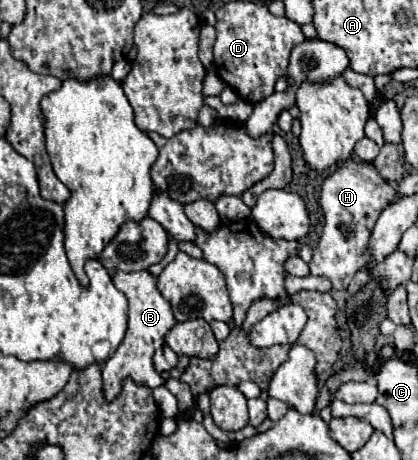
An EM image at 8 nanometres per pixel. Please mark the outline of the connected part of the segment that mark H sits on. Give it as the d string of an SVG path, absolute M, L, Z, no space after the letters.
M352 159L344 161L338 165L338 169L324 179L322 183L322 191L320 191L320 207L324 211L324 231L320 237L318 247L314 249L314 257L310 267L312 275L324 275L332 281L334 289L348 289L352 277L366 267L366 263L370 261L368 257L368 243L370 243L370 233L374 223L378 221L380 213L386 209L386 205L396 201L396 189L378 173L378 169L372 163L356 163Z

